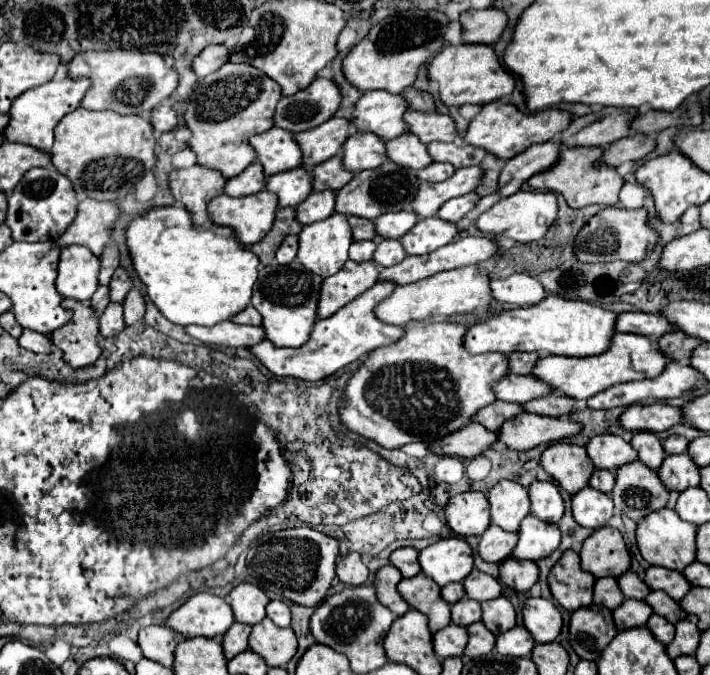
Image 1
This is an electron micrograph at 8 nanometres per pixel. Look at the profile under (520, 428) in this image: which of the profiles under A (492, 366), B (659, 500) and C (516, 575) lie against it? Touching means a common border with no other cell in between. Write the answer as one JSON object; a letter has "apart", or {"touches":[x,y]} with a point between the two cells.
{"A":"apart","B":"apart","C":"apart"}

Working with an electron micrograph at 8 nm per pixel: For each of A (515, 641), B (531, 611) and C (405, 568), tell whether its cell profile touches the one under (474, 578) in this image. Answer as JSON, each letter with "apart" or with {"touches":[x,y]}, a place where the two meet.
{"A":"apart","B":"apart","C":"apart"}

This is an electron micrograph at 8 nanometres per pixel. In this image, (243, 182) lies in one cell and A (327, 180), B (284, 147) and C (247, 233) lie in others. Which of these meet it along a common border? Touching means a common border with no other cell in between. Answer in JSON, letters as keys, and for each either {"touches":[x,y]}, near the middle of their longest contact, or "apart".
{"A":"apart","B":{"touches":[263,168]},"C":{"touches":[243,195]}}

